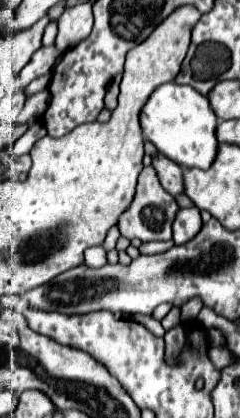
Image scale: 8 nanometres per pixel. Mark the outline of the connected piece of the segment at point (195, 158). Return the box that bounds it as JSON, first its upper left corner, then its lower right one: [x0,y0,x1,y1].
[139,83,219,169]

